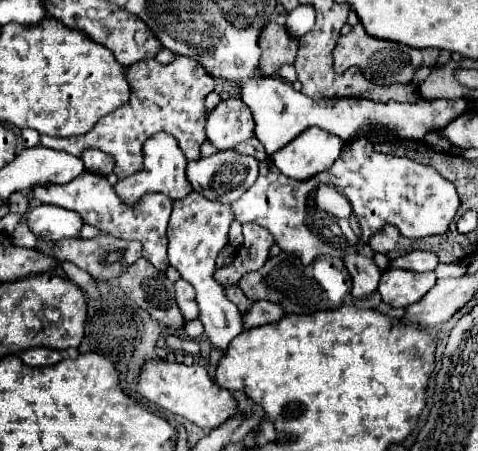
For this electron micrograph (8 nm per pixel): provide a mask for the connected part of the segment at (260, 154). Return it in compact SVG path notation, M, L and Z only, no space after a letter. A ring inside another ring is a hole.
M249 138L249 140L241 142L241 144L237 144L235 150L241 152L241 154L249 154L249 156L253 156L257 160L267 160L267 154L265 154L261 142L257 142L257 138Z

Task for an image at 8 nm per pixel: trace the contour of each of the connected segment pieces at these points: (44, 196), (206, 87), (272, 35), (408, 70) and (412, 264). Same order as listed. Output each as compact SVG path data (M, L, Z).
M83 172L81 176L73 178L69 184L51 184L51 186L37 186L33 190L33 196L41 204L53 204L67 210L73 210L81 216L85 224L91 224L99 228L101 232L107 232L115 238L123 240L137 240L143 244L143 258L147 258L155 268L165 270L169 266L167 262L167 236L165 228L171 216L171 200L161 194L149 194L141 204L125 204L113 190L113 186L107 182L105 176Z
M177 56L171 64L159 64L157 60L141 60L127 70L127 82L131 86L131 100L121 108L101 118L95 128L83 136L51 138L41 136L41 146L63 150L73 156L81 156L87 148L99 148L115 158L115 174L127 178L143 168L143 142L157 134L167 132L177 138L187 160L199 158L199 146L205 142L205 106L203 100L215 88L215 80L187 56Z
M277 22L265 24L259 36L261 46L261 60L259 60L259 72L261 76L273 76L279 66L293 64L297 56L297 38L289 36L285 26L279 26Z
M357 24L357 26L351 28L349 34L341 36L337 40L337 46L333 50L333 70L337 74L341 74L347 68L357 66L357 68L361 68L363 76L367 80L373 80L375 84L381 84L381 86L389 86L389 84L411 84L413 74L417 72L417 68L421 68L421 66L433 68L437 64L437 58L439 58L439 50L435 50L435 48L415 50L415 48L409 48L409 46L403 46L403 44L397 44L397 42L377 40L377 38L371 38L363 30L361 24Z
M415 250L415 252L407 254L405 258L397 258L397 260L393 262L393 266L407 268L407 270L413 270L413 272L435 270L437 264L439 264L437 254L433 254L433 252L421 252L421 250Z

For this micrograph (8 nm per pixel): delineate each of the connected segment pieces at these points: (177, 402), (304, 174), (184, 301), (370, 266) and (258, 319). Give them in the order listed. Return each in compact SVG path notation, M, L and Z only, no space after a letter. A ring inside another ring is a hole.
M151 360L143 366L139 384L137 384L137 392L147 398L149 402L185 416L187 420L191 420L193 424L201 426L201 428L217 428L223 422L227 422L229 418L235 418L239 414L237 410L237 400L231 396L229 390L219 388L209 374L205 372L205 368L201 368L199 364L177 364L177 362L163 362L163 360Z
M313 126L301 132L301 136L291 140L271 158L285 176L293 180L309 180L331 168L343 144L345 142L339 136Z
M181 278L181 280L175 282L175 292L177 292L177 304L179 304L185 320L199 318L199 306L195 302L193 286Z
M349 254L345 256L343 262L353 278L353 290L351 290L353 298L367 298L377 290L381 270L377 268L373 258L367 258L361 254Z
M257 300L251 304L249 314L243 316L243 326L245 328L255 328L255 326L263 326L269 322L277 322L285 316L285 310L273 302L265 302L265 300Z

